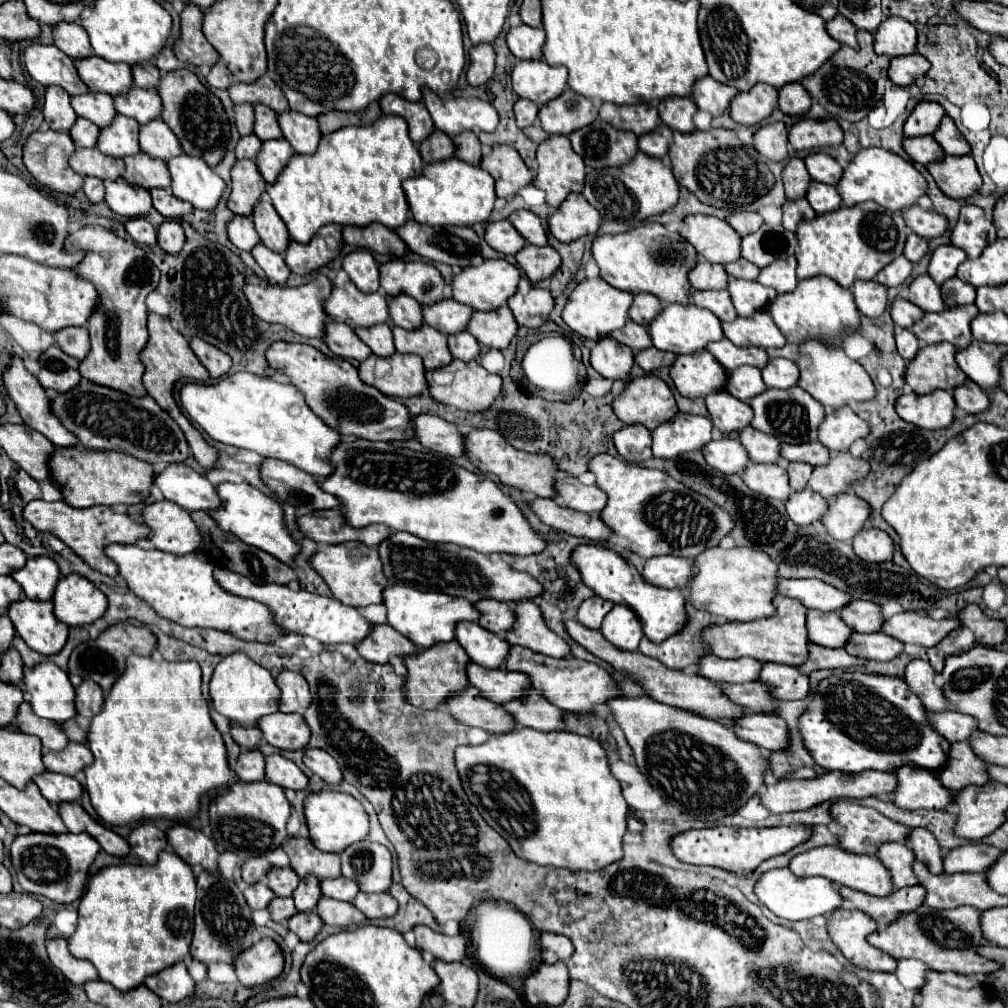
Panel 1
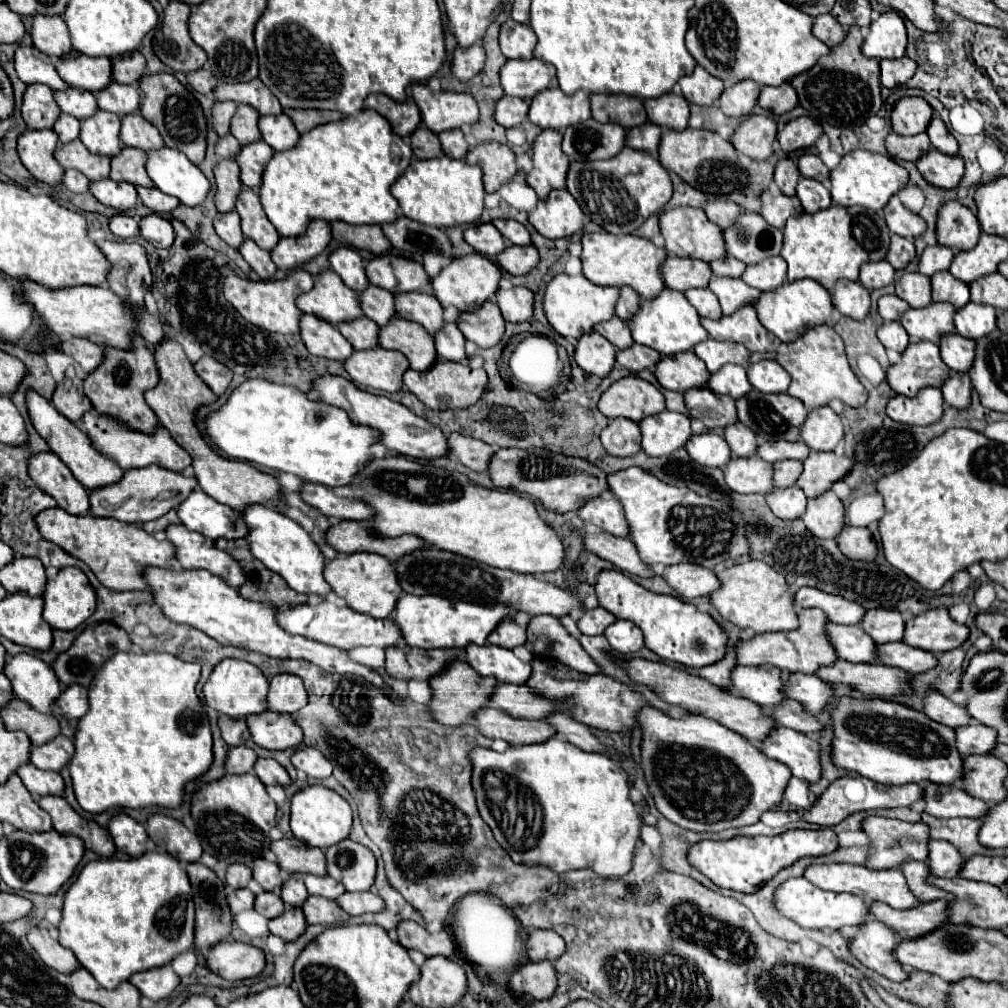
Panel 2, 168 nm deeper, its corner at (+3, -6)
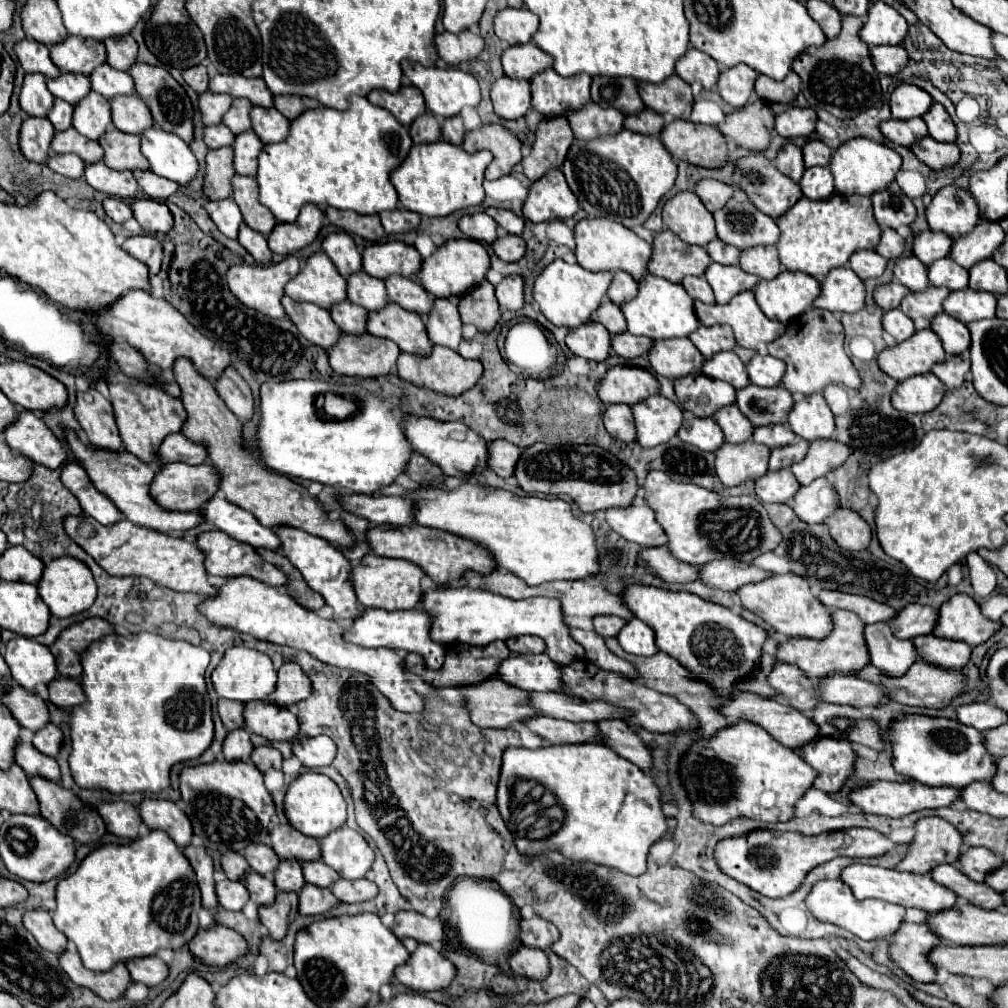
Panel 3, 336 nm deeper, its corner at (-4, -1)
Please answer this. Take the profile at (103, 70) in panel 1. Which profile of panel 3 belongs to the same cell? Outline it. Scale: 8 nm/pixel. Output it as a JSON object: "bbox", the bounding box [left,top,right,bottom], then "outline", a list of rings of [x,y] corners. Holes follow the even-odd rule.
{"bbox":[51,36,107,76],"outline":[[[69,36],[51,48],[51,60],[63,72],[89,76],[97,66],[107,62],[107,50],[99,40],[81,40],[81,36]]]}

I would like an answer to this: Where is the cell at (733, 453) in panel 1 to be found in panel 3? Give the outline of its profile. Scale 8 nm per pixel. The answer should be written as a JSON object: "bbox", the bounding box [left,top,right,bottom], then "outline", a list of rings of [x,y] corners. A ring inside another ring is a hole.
{"bbox":[679,418,725,452],"outline":[[[687,418],[681,426],[679,438],[707,452],[717,452],[725,442],[723,432],[713,418]]]}

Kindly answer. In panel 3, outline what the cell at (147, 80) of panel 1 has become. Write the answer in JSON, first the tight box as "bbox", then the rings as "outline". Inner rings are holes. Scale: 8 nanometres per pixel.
{"bbox":[105,36,139,72],"outline":[[[123,36],[121,40],[105,40],[107,46],[107,64],[115,70],[127,72],[137,62],[139,46],[131,36]]]}

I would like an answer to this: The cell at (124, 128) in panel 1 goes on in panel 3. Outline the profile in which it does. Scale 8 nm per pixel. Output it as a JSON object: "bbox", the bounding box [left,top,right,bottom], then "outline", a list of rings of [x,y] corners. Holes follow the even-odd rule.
{"bbox":[73,92,113,140],"outline":[[[89,92],[81,104],[75,104],[73,128],[89,140],[99,140],[109,128],[113,128],[109,100],[97,92]]]}

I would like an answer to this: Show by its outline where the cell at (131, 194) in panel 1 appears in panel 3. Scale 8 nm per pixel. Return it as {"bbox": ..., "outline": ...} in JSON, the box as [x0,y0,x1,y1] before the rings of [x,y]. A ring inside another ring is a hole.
{"bbox":[85,162,139,198],"outline":[[[103,162],[91,164],[85,168],[85,180],[99,192],[115,198],[135,198],[139,184],[133,176],[133,172],[123,170],[111,170]]]}

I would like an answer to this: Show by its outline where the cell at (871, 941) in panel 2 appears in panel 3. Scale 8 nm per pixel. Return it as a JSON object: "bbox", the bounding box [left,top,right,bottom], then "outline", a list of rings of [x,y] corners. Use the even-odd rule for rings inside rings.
{"bbox":[889,922,939,982],"outline":[[[903,922],[897,932],[891,934],[889,958],[913,980],[933,982],[935,968],[927,960],[927,954],[933,946],[939,944],[939,938],[927,928],[927,924]]]}

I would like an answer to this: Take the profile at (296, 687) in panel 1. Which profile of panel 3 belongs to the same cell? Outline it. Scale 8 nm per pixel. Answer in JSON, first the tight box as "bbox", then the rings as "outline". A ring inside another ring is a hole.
{"bbox":[269,662,313,708],"outline":[[[287,662],[279,668],[277,688],[269,696],[269,702],[287,708],[291,704],[297,704],[297,702],[305,700],[311,692],[313,692],[311,680],[305,676],[301,666],[295,664],[295,662]]]}

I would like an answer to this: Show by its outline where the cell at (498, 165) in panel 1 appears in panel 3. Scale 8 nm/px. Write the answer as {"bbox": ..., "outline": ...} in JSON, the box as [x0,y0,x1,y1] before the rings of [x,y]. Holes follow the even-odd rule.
{"bbox":[463,126,521,180],"outline":[[[483,126],[467,132],[463,148],[467,152],[489,150],[493,154],[493,162],[487,166],[485,180],[497,180],[505,174],[511,174],[511,168],[521,162],[521,142],[503,126]]]}

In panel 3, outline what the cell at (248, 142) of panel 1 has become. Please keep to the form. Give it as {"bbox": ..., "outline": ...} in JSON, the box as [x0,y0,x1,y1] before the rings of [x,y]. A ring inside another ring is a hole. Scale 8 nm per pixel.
{"bbox":[205,124,235,148],"outline":[[[217,124],[217,126],[207,126],[205,128],[205,144],[209,148],[231,146],[233,140],[235,140],[235,134],[225,124]]]}

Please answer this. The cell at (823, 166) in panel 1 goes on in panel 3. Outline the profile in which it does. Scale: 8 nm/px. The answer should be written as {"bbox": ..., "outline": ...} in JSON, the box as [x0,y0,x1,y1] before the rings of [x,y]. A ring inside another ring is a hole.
{"bbox":[803,140,831,168],"outline":[[[811,140],[811,142],[807,142],[803,146],[803,158],[805,158],[805,166],[807,168],[829,166],[829,162],[831,162],[831,150],[821,140]]]}

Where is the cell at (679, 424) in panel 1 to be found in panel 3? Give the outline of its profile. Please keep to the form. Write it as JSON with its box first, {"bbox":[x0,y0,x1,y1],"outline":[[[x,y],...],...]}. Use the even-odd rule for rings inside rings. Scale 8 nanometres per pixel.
{"bbox":[633,394,683,448],"outline":[[[659,394],[635,404],[633,416],[637,426],[637,442],[649,448],[675,438],[683,426],[683,410]]]}

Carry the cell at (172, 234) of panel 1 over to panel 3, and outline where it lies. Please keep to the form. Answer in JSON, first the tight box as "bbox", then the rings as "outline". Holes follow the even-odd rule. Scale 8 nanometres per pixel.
{"bbox":[133,200,173,234],"outline":[[[135,200],[133,202],[133,214],[135,220],[141,224],[141,228],[147,234],[167,234],[173,228],[173,216],[165,202],[157,200]]]}

